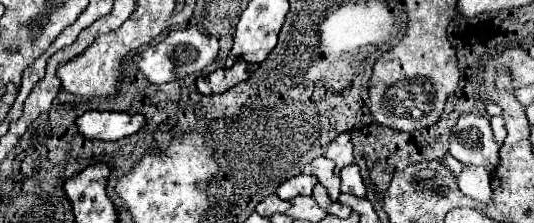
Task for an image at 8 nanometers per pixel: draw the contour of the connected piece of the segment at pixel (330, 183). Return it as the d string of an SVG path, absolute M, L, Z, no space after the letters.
M319 156L303 168L303 174L313 174L325 186L329 198L335 202L339 196L339 176L333 174L333 168L335 168L335 164L331 164L331 160Z

